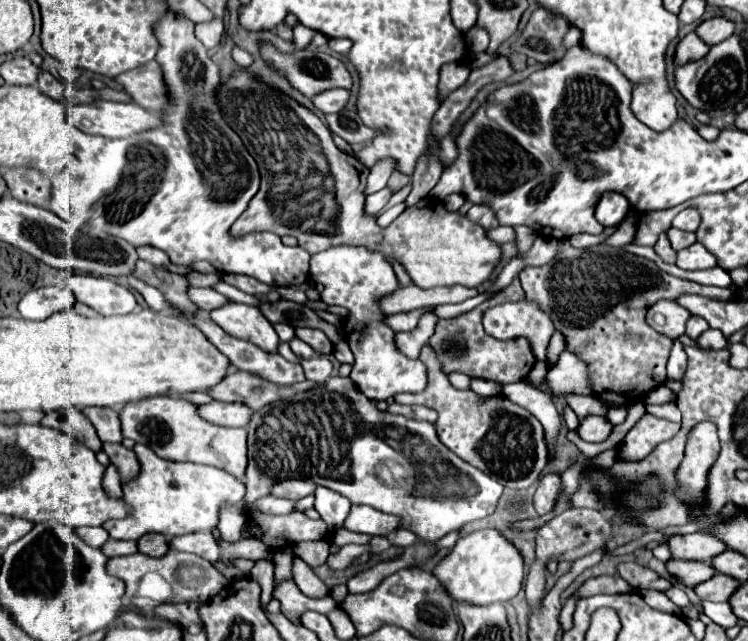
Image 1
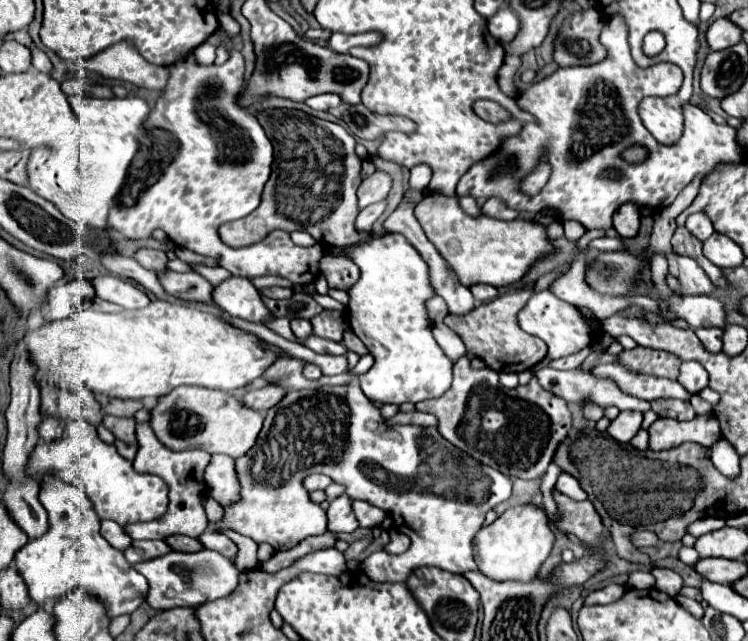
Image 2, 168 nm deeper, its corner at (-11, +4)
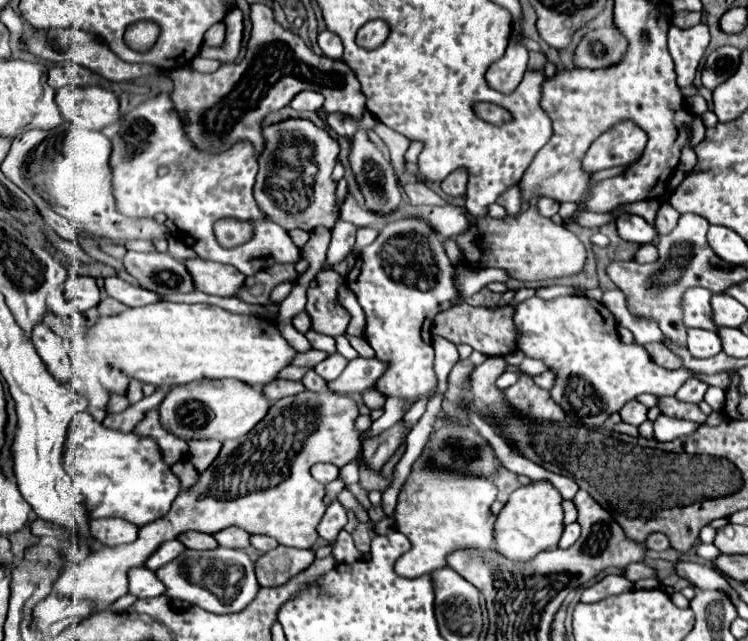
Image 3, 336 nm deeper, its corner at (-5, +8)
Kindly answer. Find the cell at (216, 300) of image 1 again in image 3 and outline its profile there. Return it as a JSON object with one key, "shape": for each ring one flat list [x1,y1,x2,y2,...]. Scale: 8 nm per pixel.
{"shape":[[127,250,121,262,125,270,139,282,141,288,153,290,157,294,195,290,187,268,167,252,149,254,149,252]]}

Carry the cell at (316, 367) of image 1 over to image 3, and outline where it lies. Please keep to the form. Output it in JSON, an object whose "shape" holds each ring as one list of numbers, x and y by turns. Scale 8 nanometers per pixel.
{"shape":[[331,354,331,356,325,358,321,364,315,366,315,372,317,372,323,380,331,382,331,380,335,380,335,378,345,370,345,366,347,366,347,360,345,360,341,354]]}

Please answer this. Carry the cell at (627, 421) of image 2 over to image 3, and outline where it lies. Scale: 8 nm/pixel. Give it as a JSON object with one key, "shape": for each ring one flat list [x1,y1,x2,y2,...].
{"shape":[[631,400,629,404,625,404,623,408,621,408,621,418,623,418,623,422,627,422,627,424,633,424,633,426,639,426,639,424,643,424,645,420,647,420,647,412,649,412,649,408,645,406,645,404,641,404,641,402,637,402,637,400]]}

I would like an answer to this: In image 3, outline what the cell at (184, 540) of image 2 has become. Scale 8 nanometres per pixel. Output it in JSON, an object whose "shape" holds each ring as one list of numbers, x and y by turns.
{"shape":[[185,532,179,536,179,540,191,550,213,550,219,546,211,534,201,534,201,532]]}

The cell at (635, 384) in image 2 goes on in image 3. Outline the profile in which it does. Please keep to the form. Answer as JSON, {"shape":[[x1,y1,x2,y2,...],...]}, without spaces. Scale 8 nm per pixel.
{"shape":[[537,296,521,302,515,308,515,330,517,330,517,348,523,350,529,358,539,358,547,364,547,368,555,374,555,384,551,388,551,398,565,410,567,418,573,422,583,422,585,426,601,426,611,414,619,412,625,402,633,400,635,396,649,392,655,396,673,396,685,380,689,378,701,378,707,386,719,386,721,390,729,388,731,376,729,372,719,372,713,376,697,374,687,368,679,370,665,370,649,358,647,350,643,346,629,346,623,344,617,336,617,322,613,320,613,314,597,300,591,300,587,296,565,296,555,300,541,300]]}

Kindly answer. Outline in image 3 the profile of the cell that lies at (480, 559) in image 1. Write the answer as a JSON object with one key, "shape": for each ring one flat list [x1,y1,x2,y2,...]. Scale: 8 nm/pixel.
{"shape":[[545,480,531,482,517,488,495,522,495,544,497,552,505,554,511,560,531,560,541,550,553,550,559,544,559,538,565,530,563,524,563,496,559,490]]}

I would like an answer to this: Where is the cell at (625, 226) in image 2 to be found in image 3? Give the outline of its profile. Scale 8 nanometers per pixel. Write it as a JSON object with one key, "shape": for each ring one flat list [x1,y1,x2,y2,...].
{"shape":[[621,214,617,218,617,230,619,236,627,242,635,242,635,244,657,242,657,230,651,224,647,224,641,216,635,214]]}

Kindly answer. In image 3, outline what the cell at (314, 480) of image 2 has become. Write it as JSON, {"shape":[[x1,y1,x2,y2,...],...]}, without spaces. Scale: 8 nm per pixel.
{"shape":[[315,464,311,468,311,474,313,474,315,480,319,480,323,484,329,484,339,476,339,468,335,464]]}

